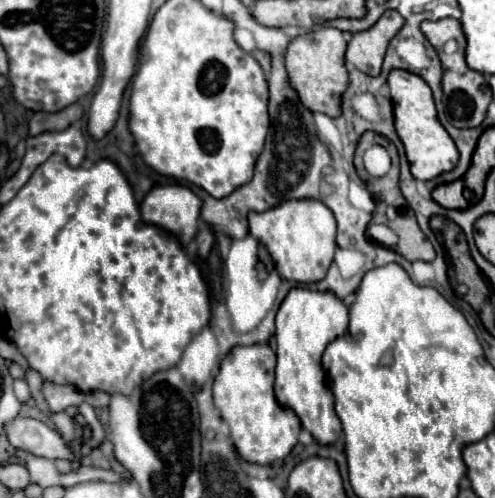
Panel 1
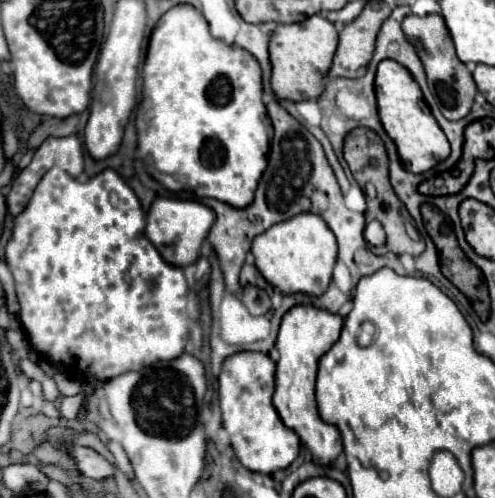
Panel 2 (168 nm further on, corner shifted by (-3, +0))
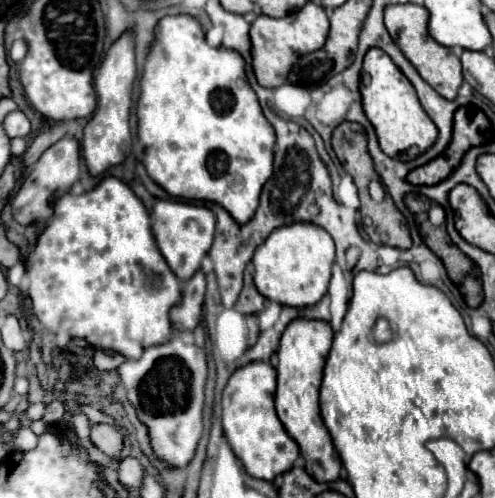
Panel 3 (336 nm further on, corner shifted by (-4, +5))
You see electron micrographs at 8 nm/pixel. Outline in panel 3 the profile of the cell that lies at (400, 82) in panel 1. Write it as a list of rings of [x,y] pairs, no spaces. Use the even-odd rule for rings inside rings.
[[[372,48],[364,56],[360,70],[360,94],[364,114],[374,126],[378,144],[384,154],[390,158],[398,156],[402,160],[412,160],[434,144],[438,136],[436,124],[424,114],[424,108],[420,106],[420,100],[416,98],[408,78],[400,74],[400,68],[380,48]]]

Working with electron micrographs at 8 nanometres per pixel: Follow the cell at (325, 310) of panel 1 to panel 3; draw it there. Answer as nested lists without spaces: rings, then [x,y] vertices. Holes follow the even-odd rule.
[[[294,320],[282,334],[278,348],[278,390],[276,390],[276,412],[286,432],[296,440],[300,454],[306,462],[306,472],[316,482],[334,482],[340,478],[342,462],[334,448],[334,442],[320,418],[318,394],[324,374],[324,362],[332,348],[332,328],[322,320]]]

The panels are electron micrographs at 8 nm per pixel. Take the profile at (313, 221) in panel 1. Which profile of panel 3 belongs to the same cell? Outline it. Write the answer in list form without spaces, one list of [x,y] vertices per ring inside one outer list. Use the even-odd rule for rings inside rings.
[[[296,222],[292,226],[282,226],[256,248],[252,264],[254,284],[264,298],[274,300],[280,306],[314,306],[328,290],[330,270],[334,264],[334,240],[316,224]]]

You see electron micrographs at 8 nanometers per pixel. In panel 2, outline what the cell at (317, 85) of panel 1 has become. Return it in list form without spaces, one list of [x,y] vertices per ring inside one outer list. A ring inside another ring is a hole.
[[[313,15],[301,23],[279,25],[269,41],[271,53],[271,87],[279,99],[307,101],[323,95],[323,81],[331,69],[331,59],[337,51],[339,33],[331,21],[321,15]]]

